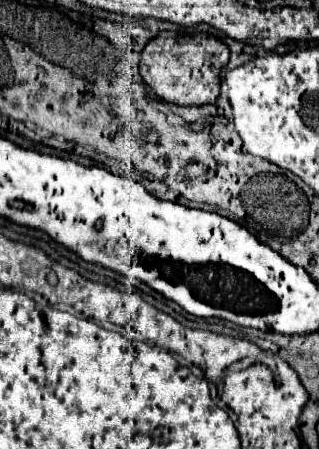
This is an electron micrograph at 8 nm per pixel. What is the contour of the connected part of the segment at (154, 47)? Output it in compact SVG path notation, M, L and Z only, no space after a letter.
M161 31L141 53L141 77L167 103L205 105L217 99L219 73L227 61L229 47L209 33L171 35L171 31Z

